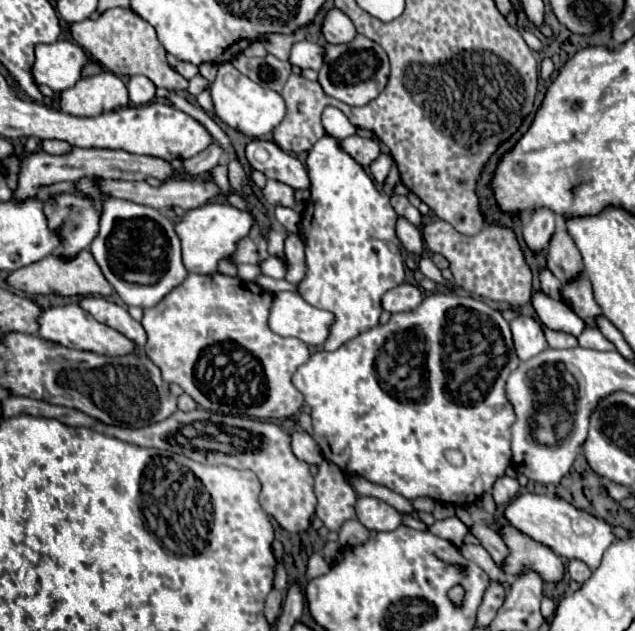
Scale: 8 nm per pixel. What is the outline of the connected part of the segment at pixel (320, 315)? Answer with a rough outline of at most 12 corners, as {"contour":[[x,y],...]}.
{"contour":[[294,291],[274,293],[268,327],[322,345],[332,313]]}

